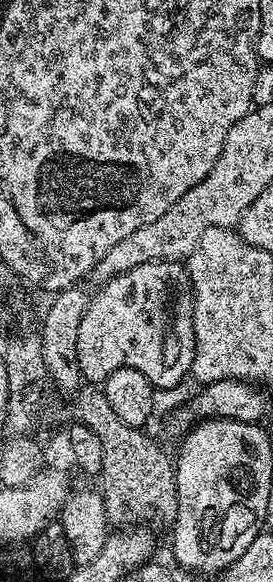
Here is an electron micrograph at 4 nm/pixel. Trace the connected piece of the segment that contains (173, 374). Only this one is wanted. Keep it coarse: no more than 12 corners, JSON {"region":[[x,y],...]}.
{"region":[[184,261],[142,263],[99,286],[78,367],[118,367],[157,390],[191,374],[196,340]]}

